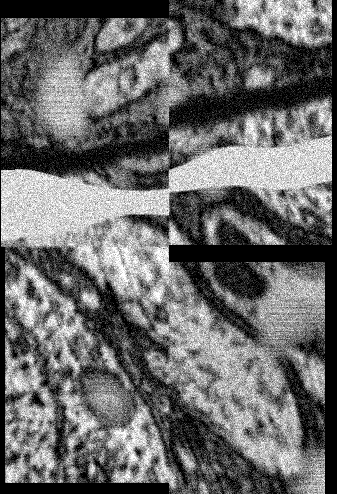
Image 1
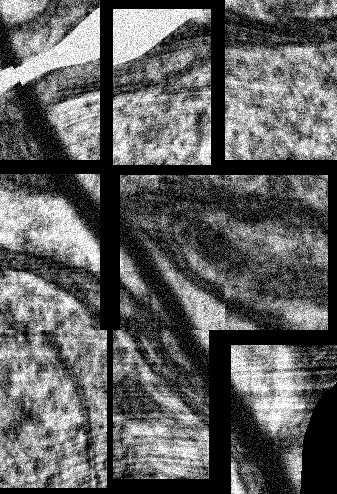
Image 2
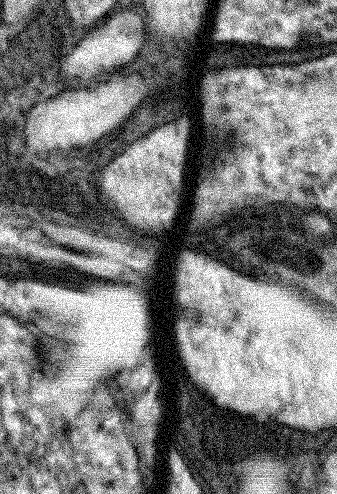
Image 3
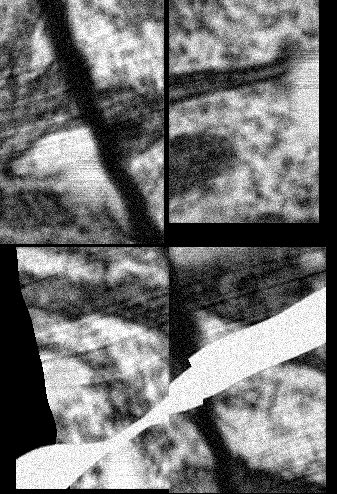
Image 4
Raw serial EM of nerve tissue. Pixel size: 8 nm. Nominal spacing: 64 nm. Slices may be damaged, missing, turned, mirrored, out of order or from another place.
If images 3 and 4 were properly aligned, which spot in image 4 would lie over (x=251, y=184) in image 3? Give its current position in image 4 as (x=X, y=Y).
(x=242, y=193)

